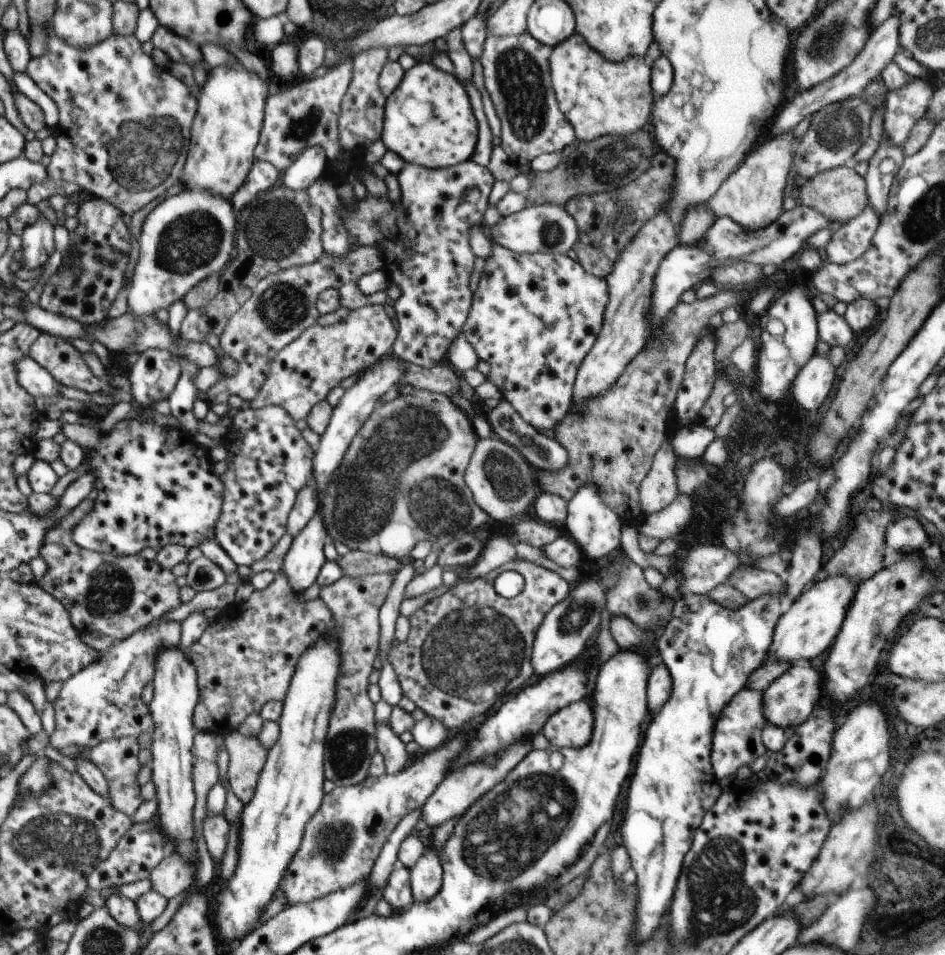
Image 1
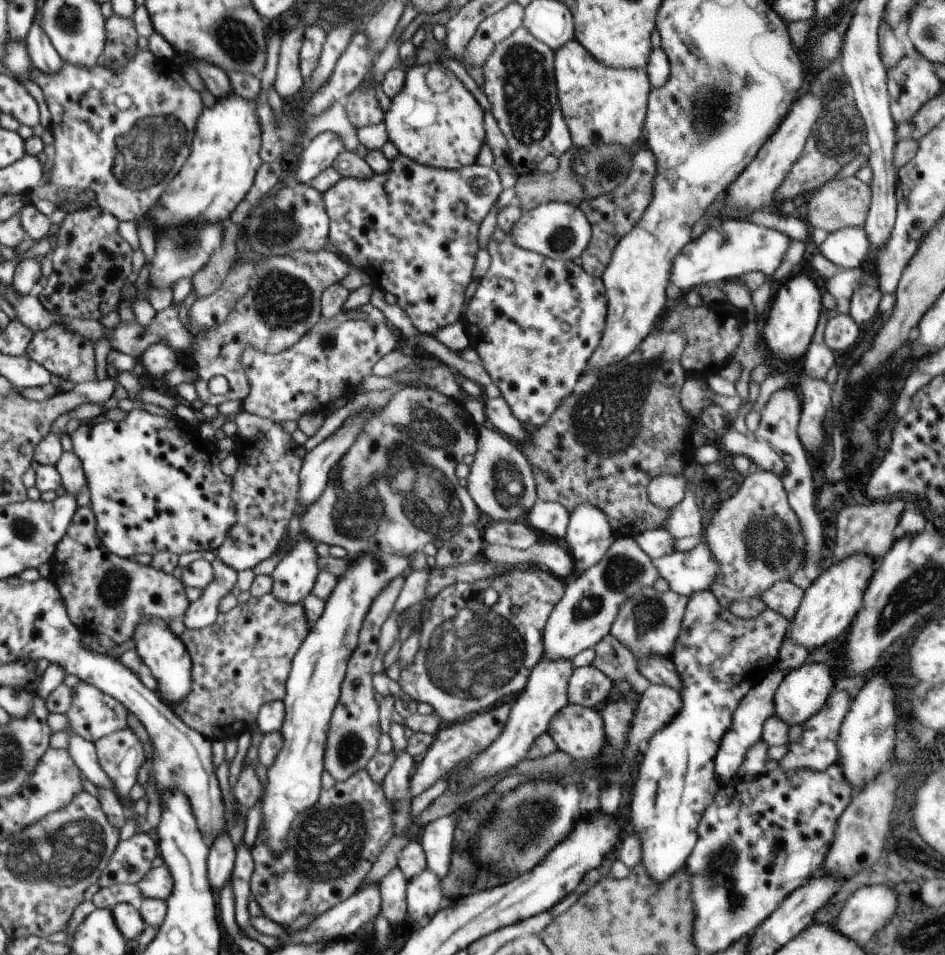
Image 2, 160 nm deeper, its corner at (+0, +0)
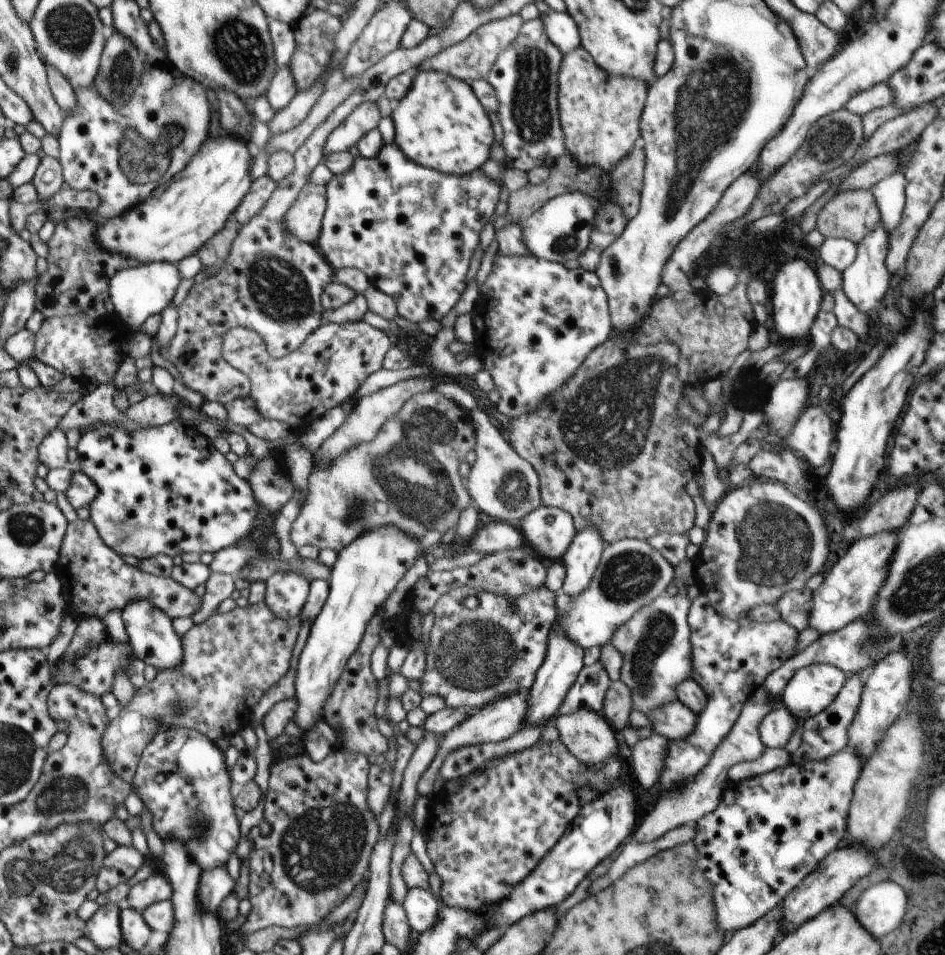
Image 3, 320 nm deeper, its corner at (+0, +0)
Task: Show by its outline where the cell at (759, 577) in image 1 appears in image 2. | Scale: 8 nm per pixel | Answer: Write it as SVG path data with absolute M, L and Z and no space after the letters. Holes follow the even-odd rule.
M778 581L767 591L764 591L760 598L767 604L768 608L780 613L792 622L801 605L804 593L805 590L792 581Z

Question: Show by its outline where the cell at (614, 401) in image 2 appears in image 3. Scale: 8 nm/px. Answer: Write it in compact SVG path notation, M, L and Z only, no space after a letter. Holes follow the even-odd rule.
M622 337L608 338L604 344L590 352L588 358L576 370L576 374L562 388L552 392L552 396L536 412L530 412L512 420L504 420L512 448L524 460L528 460L528 463L531 463L536 470L540 480L540 497L543 505L557 507L568 512L572 516L577 532L589 525L598 526L600 536L607 544L624 538L646 540L662 532L687 534L695 524L696 502L692 501L692 497L688 496L686 490L683 489L690 480L699 479L702 464L702 447L699 444L697 428L688 420L680 420L678 416L678 402L685 387L684 382L678 377L679 371L677 370L680 348L670 342L641 346L637 343L624 343L622 339Z

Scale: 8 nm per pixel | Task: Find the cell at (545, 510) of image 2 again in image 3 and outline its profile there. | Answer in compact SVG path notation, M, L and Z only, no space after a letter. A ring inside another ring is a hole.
M545 505L524 516L517 528L540 556L555 561L561 561L577 532L568 512Z

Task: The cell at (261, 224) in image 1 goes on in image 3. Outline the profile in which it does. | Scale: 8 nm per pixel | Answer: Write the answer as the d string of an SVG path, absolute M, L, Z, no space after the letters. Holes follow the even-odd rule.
M307 183L284 216L286 230L300 242L316 246L326 211L326 198L325 186Z

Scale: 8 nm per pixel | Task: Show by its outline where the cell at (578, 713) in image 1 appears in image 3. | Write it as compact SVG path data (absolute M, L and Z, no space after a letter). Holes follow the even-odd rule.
M581 709L554 720L559 740L584 765L607 762L618 754L618 742L611 724L596 712Z

